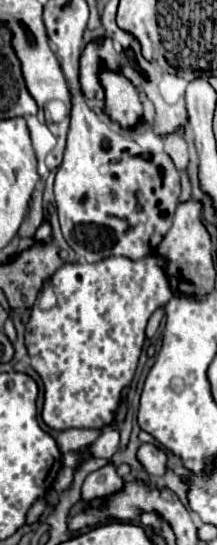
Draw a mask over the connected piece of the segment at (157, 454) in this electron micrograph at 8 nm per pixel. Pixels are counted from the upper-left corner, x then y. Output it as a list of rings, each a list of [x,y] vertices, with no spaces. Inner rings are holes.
[[[150,443],[140,445],[140,449],[138,449],[138,459],[140,459],[140,463],[144,465],[144,469],[146,469],[148,475],[160,477],[160,475],[166,473],[168,455],[166,455],[162,449],[158,449],[156,445],[150,445]]]

